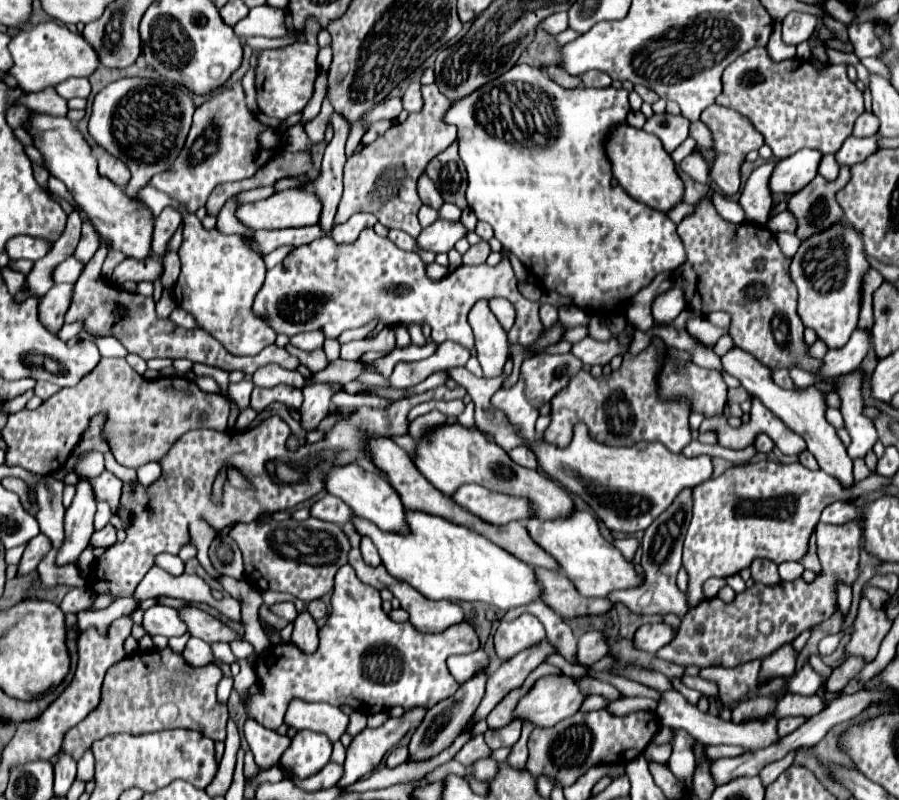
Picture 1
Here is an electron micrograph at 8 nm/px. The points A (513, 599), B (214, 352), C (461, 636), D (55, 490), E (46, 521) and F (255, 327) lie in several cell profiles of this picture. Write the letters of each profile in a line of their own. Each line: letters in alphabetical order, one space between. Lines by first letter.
A
B
C
D E
F

